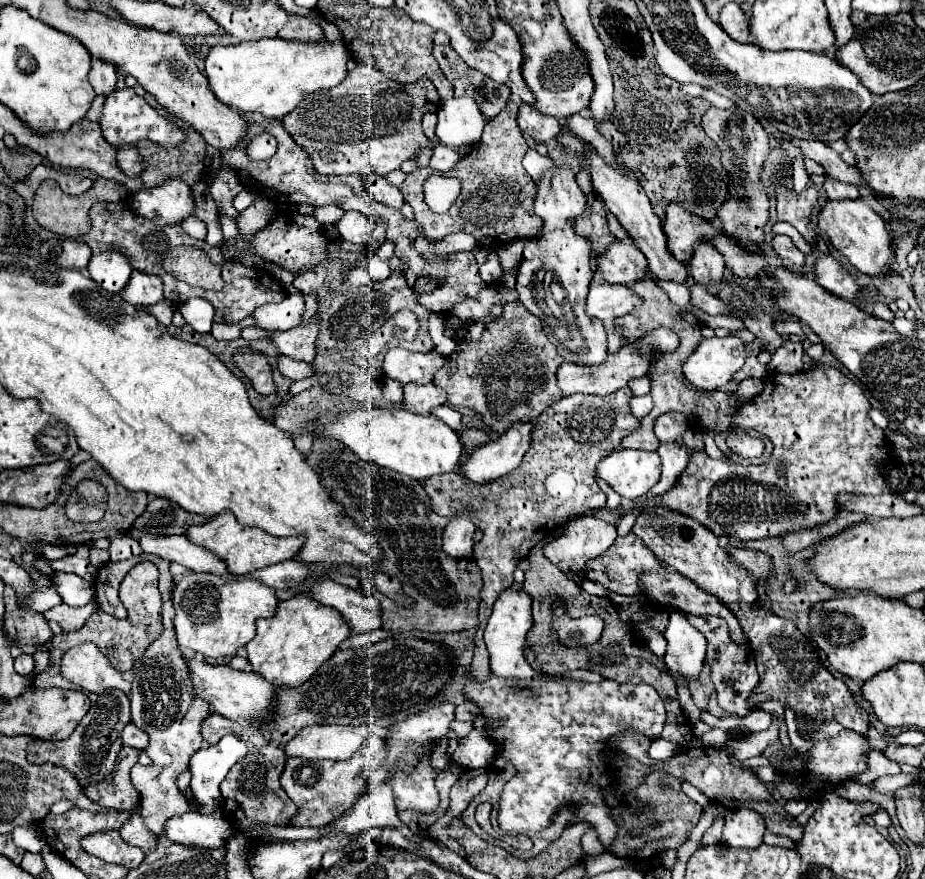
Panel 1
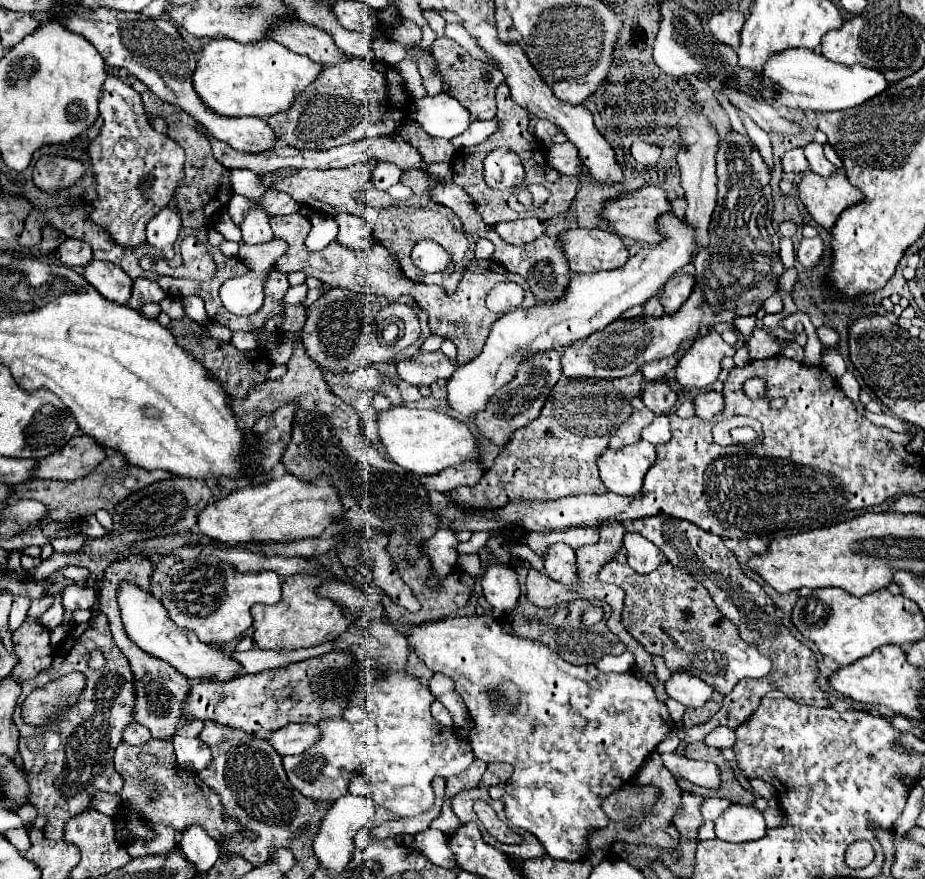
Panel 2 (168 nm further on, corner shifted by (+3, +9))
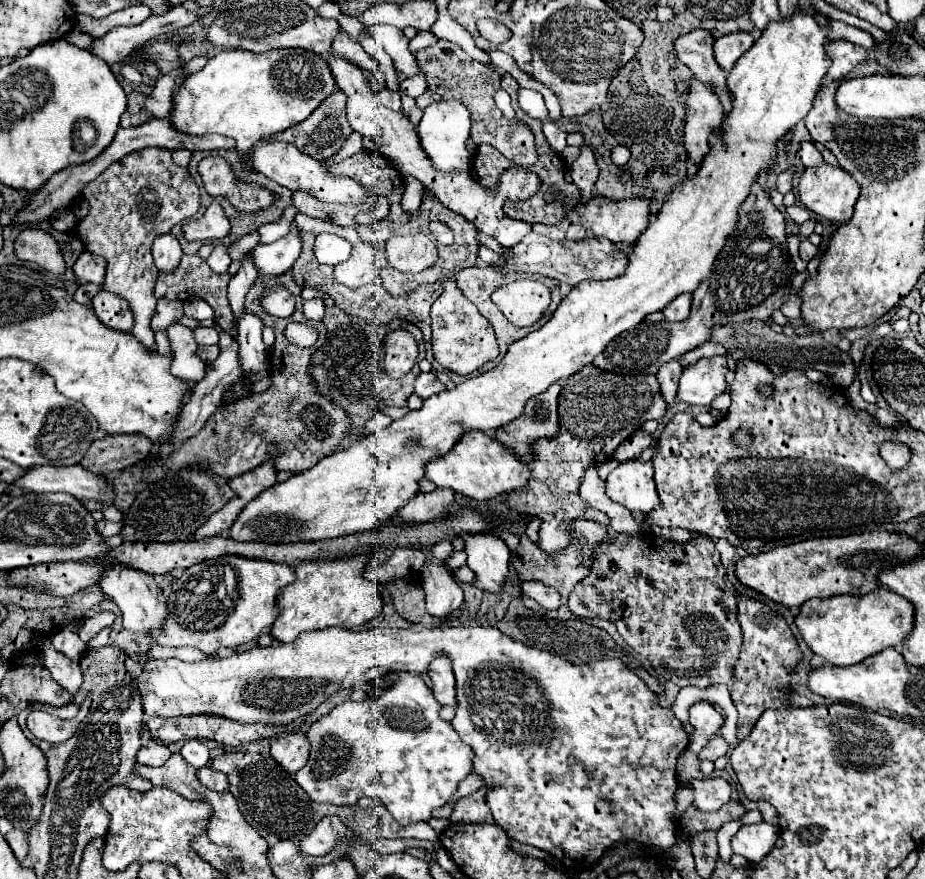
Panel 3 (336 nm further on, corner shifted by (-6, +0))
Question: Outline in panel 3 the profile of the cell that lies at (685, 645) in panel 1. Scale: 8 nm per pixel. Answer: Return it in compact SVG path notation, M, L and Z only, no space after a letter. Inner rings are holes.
M707 700L697 702L689 708L689 722L695 728L695 736L689 744L689 750L699 754L701 748L709 742L709 738L723 726L723 716L715 710L715 706Z

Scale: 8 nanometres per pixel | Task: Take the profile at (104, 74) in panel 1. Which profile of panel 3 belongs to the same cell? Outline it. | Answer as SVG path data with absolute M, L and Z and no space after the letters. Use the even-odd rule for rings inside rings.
M143 148L113 162L83 190L89 202L89 214L79 220L77 234L85 250L107 260L107 276L103 286L123 296L133 310L133 334L147 348L155 348L149 320L155 310L153 286L157 266L151 256L151 244L157 234L169 232L177 222L191 218L199 210L199 190L187 168L171 160L167 148Z

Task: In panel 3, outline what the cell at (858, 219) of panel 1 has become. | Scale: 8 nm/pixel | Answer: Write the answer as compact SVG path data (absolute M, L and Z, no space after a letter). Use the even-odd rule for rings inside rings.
M823 164L815 168L805 168L799 182L799 198L807 206L807 210L823 216L835 226L841 226L841 224L847 224L853 216L853 208L859 198L859 184L841 166Z

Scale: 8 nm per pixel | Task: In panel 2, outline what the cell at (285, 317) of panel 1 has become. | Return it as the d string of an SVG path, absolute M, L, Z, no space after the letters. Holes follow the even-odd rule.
M298 285L298 287L290 287L288 293L284 295L284 303L292 303L292 305L298 305L306 299L306 293L308 293L308 287L306 285Z

